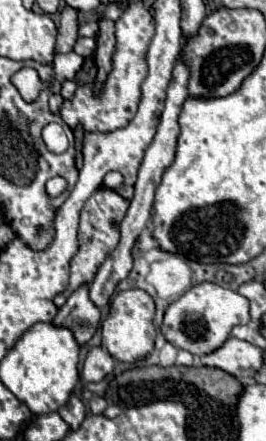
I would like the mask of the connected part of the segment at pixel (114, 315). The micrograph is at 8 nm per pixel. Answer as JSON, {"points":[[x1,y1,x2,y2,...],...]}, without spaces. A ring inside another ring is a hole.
{"points":[[142,289,120,291,110,303,108,317,102,321,102,345,118,361,134,363,138,359,144,359,154,349,156,327,152,321,154,321,154,301,146,291]]}

